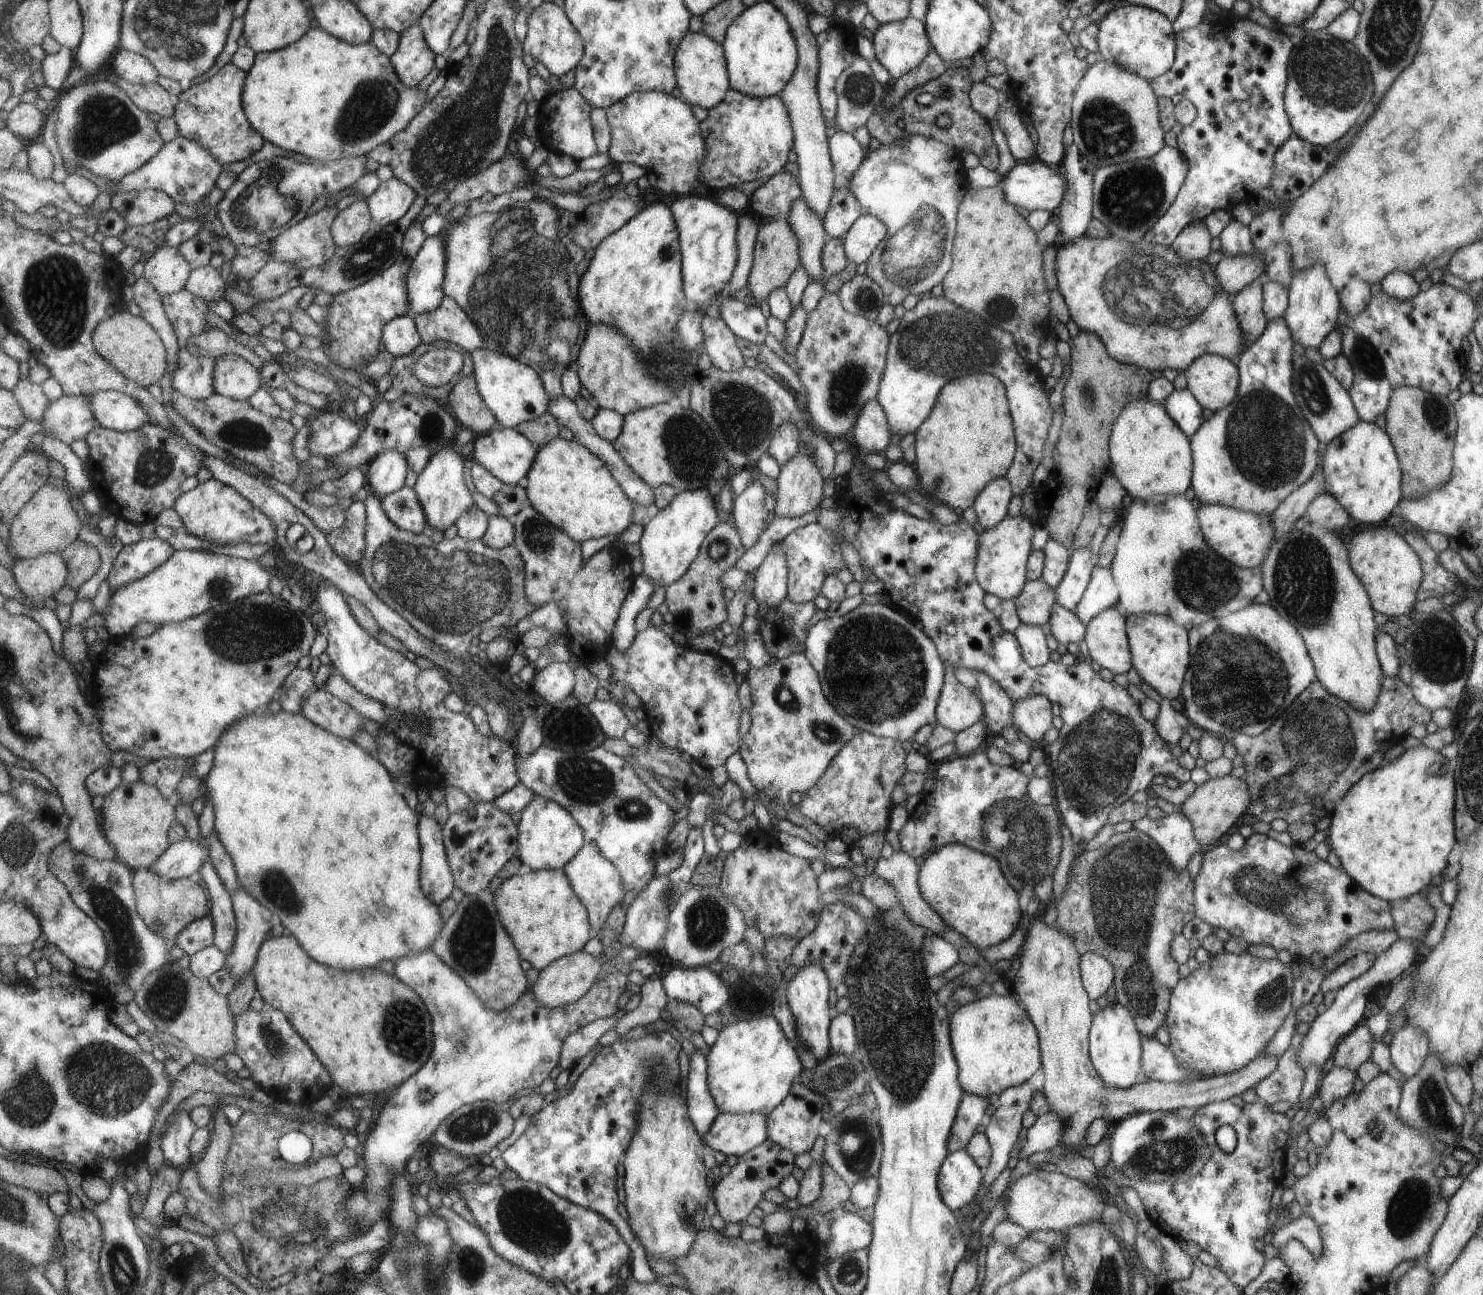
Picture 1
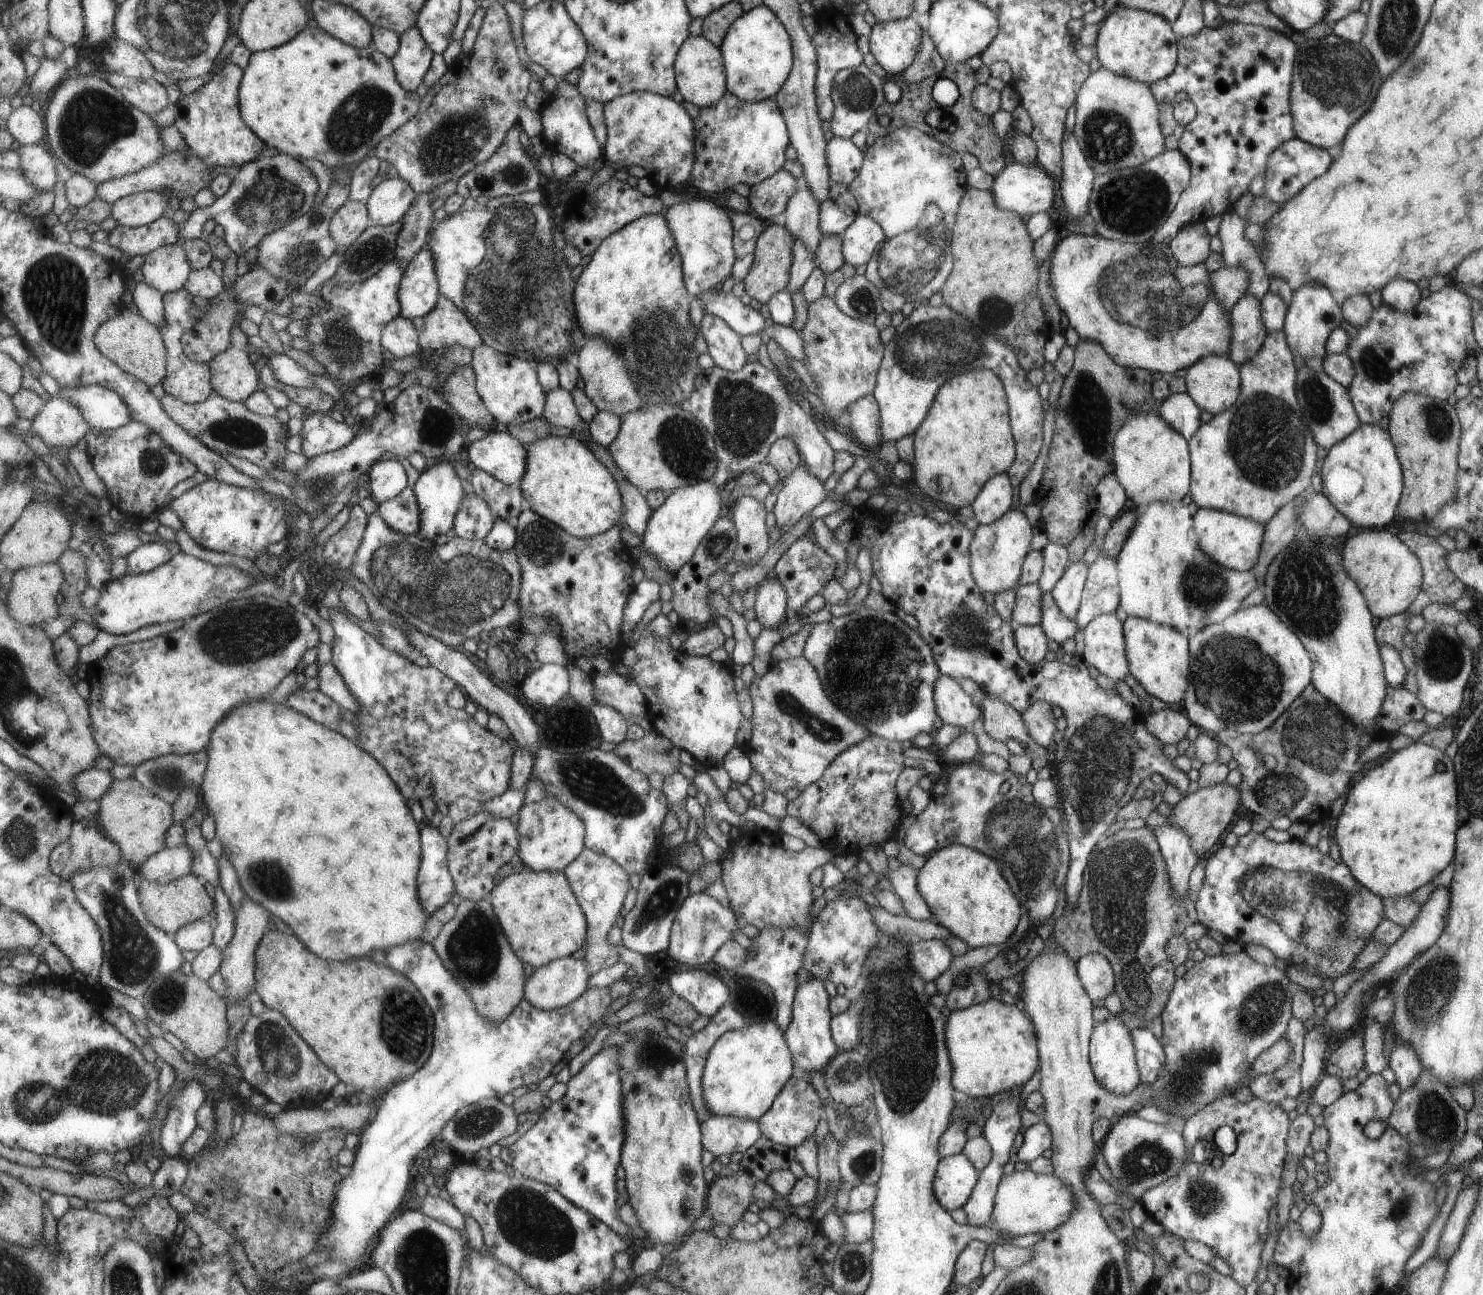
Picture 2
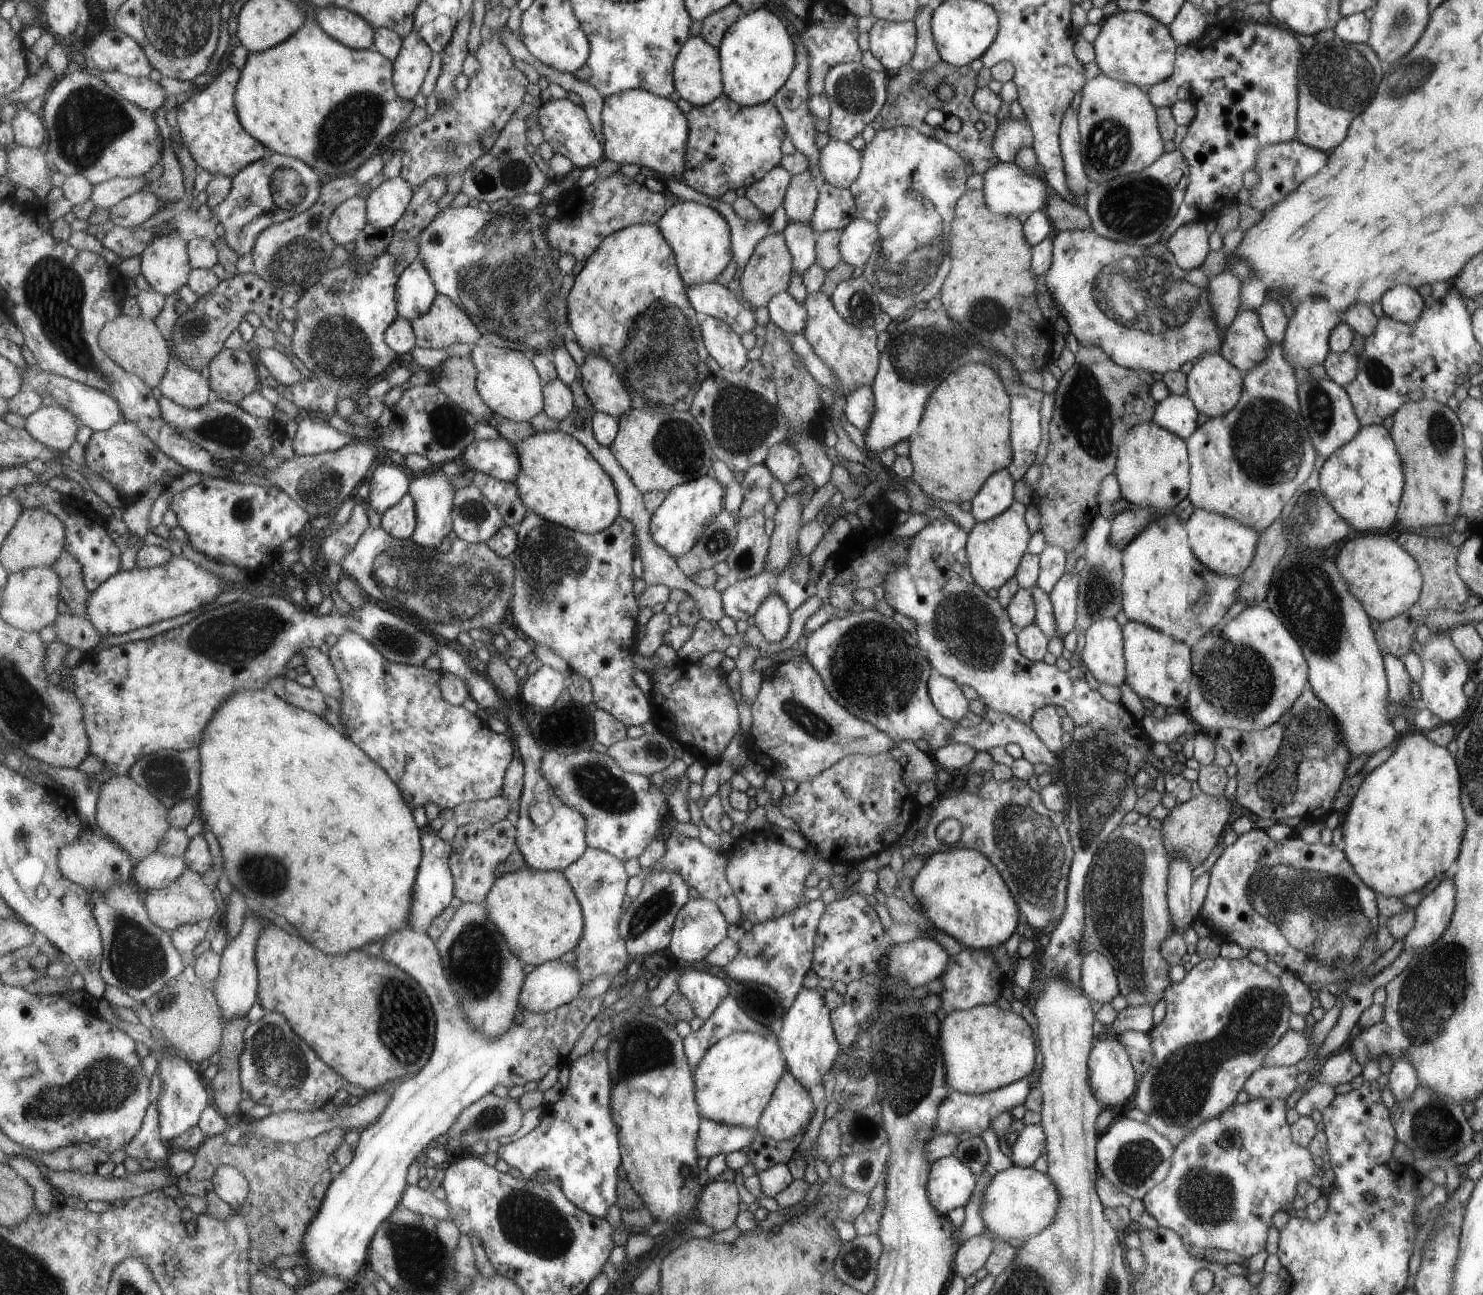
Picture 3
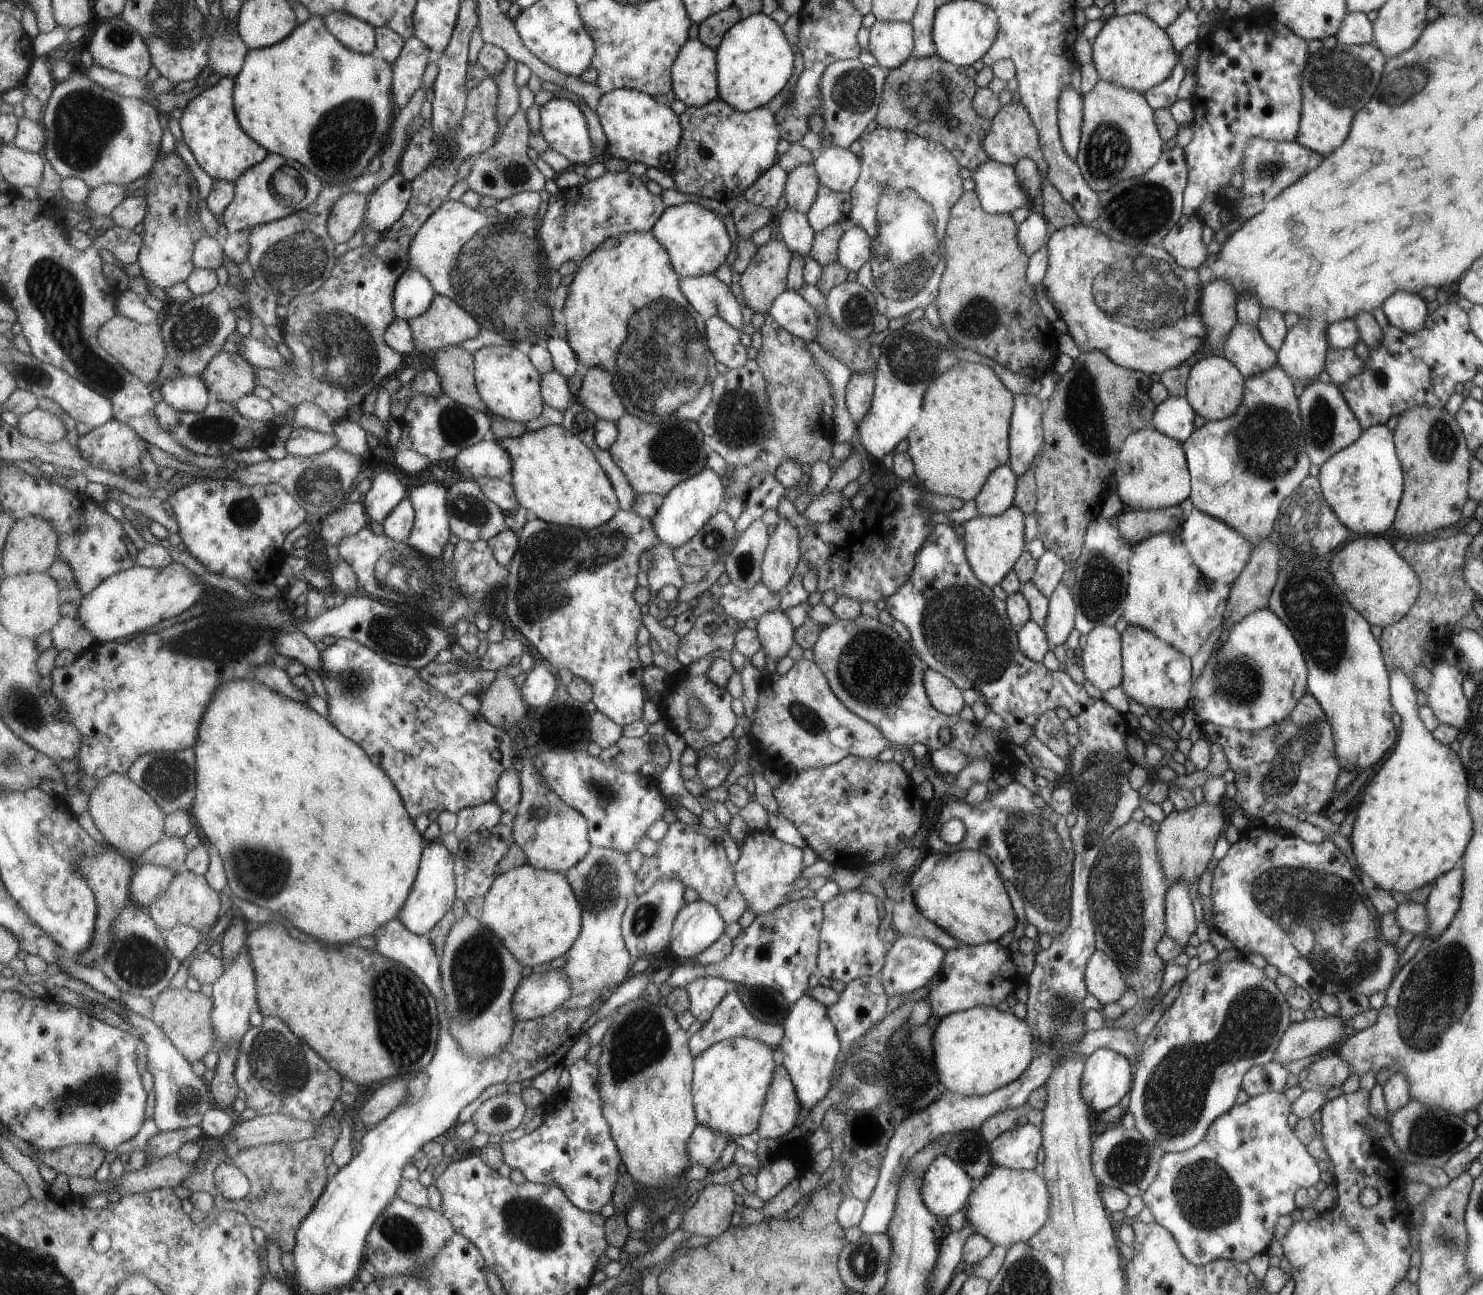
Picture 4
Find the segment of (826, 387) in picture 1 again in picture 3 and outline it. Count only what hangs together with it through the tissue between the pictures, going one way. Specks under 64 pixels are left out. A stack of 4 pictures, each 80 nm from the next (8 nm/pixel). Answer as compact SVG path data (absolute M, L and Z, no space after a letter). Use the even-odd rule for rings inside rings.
M820 290L814 293L806 292L803 303L807 318L802 335L811 345L813 352L833 370L839 379L834 392L841 391L844 396L847 396L848 392L854 391L858 386L870 386L878 372L878 360L881 354L875 347L877 331L873 330L872 326L859 328L844 321L838 315L830 298Z

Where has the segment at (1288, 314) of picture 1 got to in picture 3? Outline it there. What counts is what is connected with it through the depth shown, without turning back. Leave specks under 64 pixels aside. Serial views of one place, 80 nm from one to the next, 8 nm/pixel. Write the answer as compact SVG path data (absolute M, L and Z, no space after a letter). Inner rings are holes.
M1309 297L1302 302L1294 313L1286 321L1285 336L1281 342L1287 362L1293 369L1308 368L1314 364L1322 364L1328 350L1328 334L1333 327L1342 320L1342 316L1336 315L1329 309L1328 302L1324 298Z

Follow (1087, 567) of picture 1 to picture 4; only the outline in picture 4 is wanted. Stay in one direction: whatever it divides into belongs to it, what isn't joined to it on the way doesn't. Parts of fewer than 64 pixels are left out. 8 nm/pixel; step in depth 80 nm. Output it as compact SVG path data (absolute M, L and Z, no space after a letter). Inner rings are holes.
M1058 584L1048 598L1048 611L1042 626L1048 650L1064 645L1065 639L1074 628L1075 603L1070 588Z

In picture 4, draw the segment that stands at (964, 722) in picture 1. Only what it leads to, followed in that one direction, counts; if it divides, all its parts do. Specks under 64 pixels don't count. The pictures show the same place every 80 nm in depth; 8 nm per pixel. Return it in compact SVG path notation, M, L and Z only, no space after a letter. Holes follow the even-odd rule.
M929 668L923 672L921 681L931 706L937 712L956 718L964 705L961 697L962 690L956 687L951 679Z

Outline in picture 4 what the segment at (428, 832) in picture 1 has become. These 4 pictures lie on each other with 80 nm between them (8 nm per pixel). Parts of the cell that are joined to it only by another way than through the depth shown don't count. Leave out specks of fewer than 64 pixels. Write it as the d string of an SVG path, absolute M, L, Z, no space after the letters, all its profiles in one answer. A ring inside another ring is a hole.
M439 839L427 843L414 889L399 916L411 932L428 935L457 902L455 865L456 856L453 856Z

